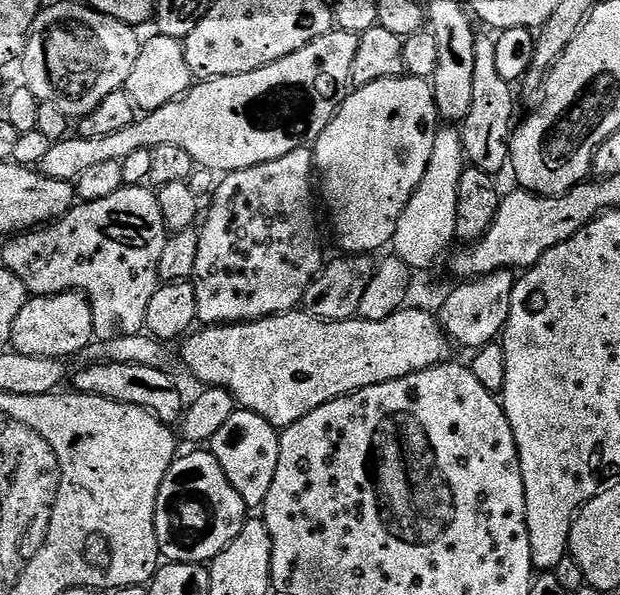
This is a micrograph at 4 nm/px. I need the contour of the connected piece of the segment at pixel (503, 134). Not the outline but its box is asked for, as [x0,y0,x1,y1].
[462,38,517,177]

